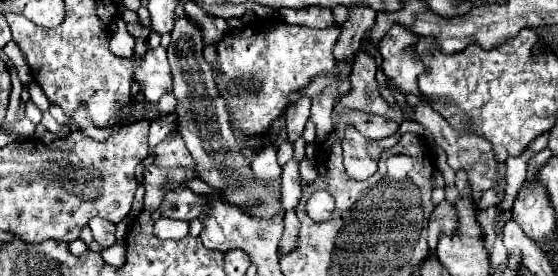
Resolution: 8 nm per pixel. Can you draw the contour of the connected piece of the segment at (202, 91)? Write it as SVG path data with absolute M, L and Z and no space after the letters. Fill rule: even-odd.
M187 18L175 20L167 56L173 72L173 94L177 98L177 132L183 136L189 154L195 158L197 176L211 188L219 190L221 198L227 198L227 202L237 204L239 208L247 204L245 214L253 218L275 218L275 214L285 216L285 208L281 206L281 178L261 182L253 176L251 162L243 162L243 154L235 154L235 158L227 156L239 152L239 144L229 126L227 104L215 86L213 68L203 58L203 36ZM255 202L259 202L259 210L255 210Z

